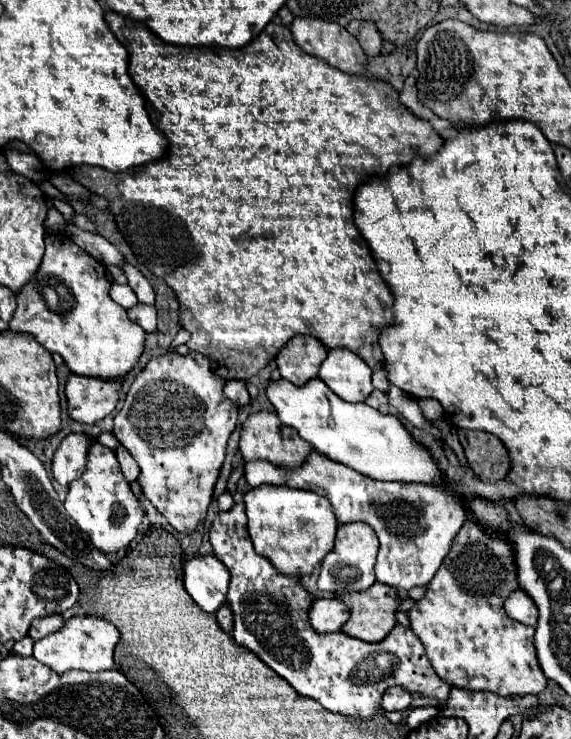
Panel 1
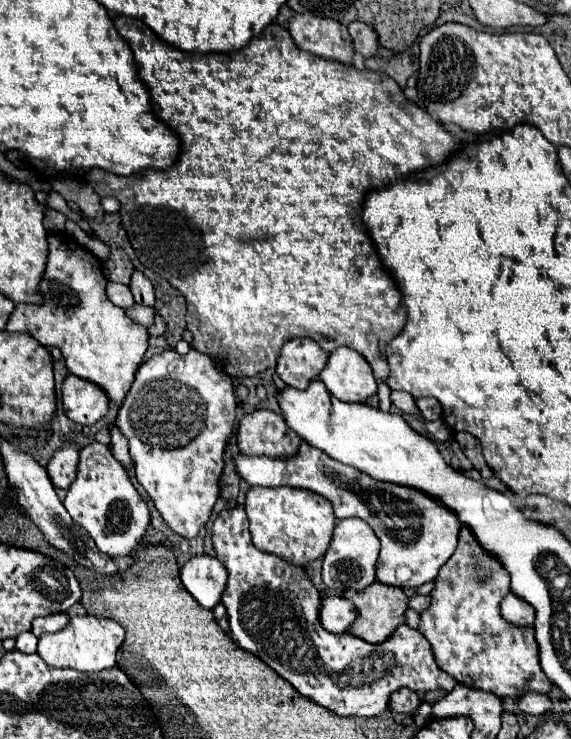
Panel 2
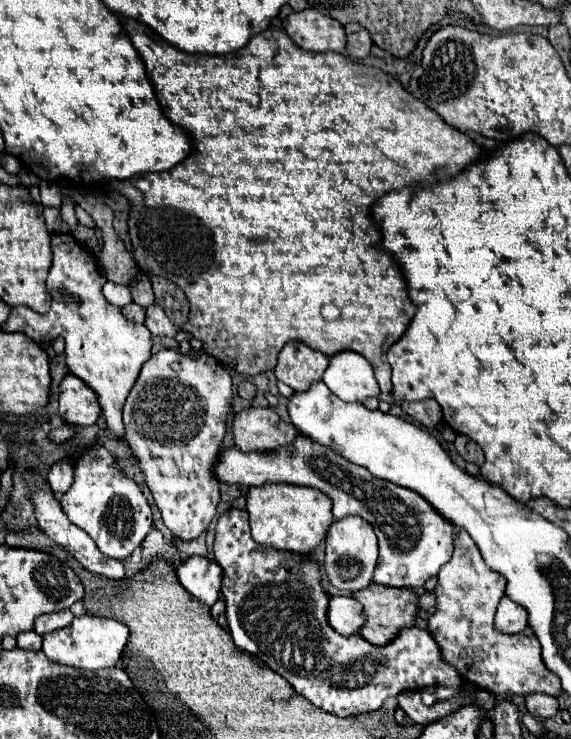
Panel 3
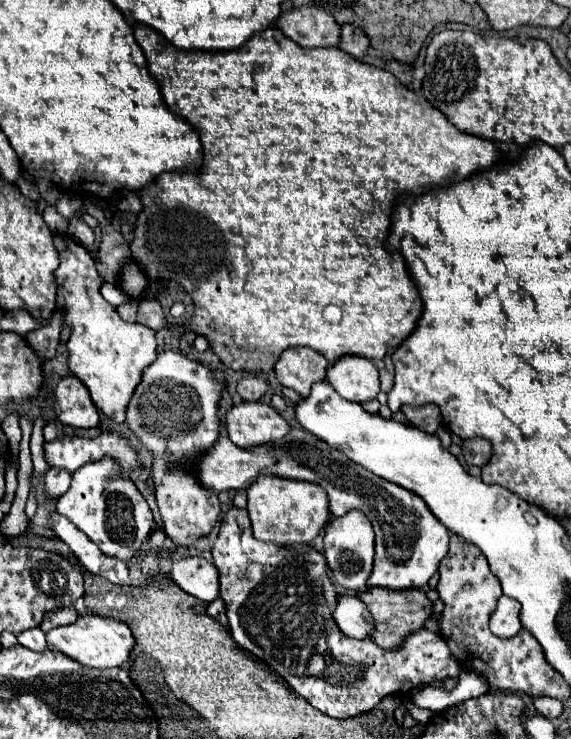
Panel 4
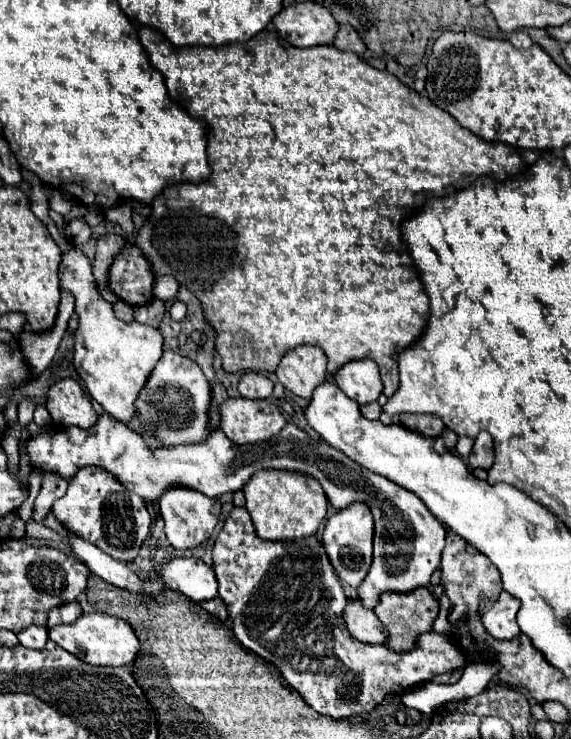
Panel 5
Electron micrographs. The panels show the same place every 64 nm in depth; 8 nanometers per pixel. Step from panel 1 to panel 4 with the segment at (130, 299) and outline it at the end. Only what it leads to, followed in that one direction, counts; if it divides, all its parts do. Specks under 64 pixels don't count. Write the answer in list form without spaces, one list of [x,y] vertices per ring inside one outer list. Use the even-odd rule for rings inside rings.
[[[106,282],[106,284],[102,286],[100,292],[102,292],[102,296],[104,296],[112,306],[120,306],[120,304],[124,304],[124,302],[130,300],[130,296],[124,294],[124,290],[120,290],[118,284],[110,284],[110,282]]]

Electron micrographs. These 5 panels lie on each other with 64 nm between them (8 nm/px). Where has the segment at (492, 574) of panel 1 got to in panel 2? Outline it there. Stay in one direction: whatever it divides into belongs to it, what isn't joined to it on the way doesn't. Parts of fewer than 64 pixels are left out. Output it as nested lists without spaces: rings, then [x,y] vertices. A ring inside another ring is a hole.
[[[462,526],[456,552],[434,580],[430,606],[420,612],[418,630],[430,642],[438,668],[458,684],[486,690],[500,698],[520,698],[528,692],[546,694],[552,682],[540,668],[534,628],[506,624],[500,616],[500,600],[508,592],[508,570],[480,546],[468,526]]]

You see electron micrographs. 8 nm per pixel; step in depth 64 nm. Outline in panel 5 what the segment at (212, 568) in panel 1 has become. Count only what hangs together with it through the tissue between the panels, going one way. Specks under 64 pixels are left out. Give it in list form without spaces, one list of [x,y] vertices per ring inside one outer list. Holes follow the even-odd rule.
[[[174,558],[164,566],[162,576],[168,588],[182,592],[194,602],[212,600],[218,596],[214,570],[200,558]]]

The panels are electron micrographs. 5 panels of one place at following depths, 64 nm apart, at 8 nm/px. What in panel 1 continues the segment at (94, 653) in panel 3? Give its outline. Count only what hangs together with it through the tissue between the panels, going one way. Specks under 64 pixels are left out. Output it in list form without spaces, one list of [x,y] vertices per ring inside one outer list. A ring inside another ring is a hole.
[[[74,616],[66,620],[58,632],[34,644],[34,658],[60,674],[66,670],[86,670],[86,672],[110,670],[114,664],[112,652],[118,640],[120,640],[120,632],[110,622],[92,616]]]

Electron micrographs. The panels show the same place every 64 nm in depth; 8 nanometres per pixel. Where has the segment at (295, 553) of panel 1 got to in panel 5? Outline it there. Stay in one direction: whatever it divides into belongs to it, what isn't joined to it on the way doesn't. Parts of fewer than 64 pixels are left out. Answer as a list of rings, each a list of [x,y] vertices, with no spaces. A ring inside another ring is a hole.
[[[256,472],[244,486],[246,510],[262,540],[298,540],[314,536],[328,512],[328,500],[320,484],[298,472]]]

